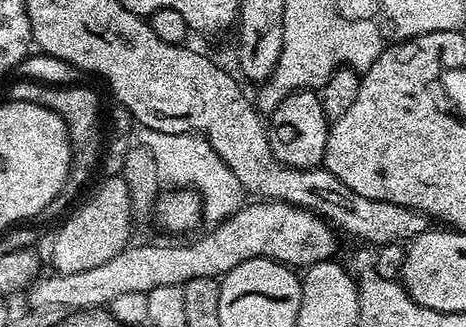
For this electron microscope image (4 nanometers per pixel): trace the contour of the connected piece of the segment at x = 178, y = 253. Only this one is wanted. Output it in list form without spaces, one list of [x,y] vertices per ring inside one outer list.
[[[256,199],[251,202],[241,204],[240,210],[234,215],[230,215],[224,221],[217,221],[211,226],[209,233],[201,235],[197,241],[192,241],[189,245],[136,245],[129,244],[128,248],[118,251],[114,259],[109,259],[106,263],[101,263],[99,267],[90,267],[90,271],[78,271],[74,275],[53,272],[52,277],[39,276],[26,289],[28,295],[28,305],[31,308],[42,307],[62,307],[67,311],[74,309],[98,309],[106,307],[110,299],[116,298],[129,291],[142,291],[149,293],[154,291],[154,287],[166,287],[167,285],[183,285],[190,279],[200,279],[202,277],[223,278],[225,273],[230,272],[238,263],[246,259],[255,257],[269,257],[271,261],[281,261],[289,267],[307,267],[319,261],[331,261],[336,254],[337,230],[333,229],[328,222],[322,220],[317,213],[311,213],[305,209],[294,207],[285,201],[266,201]]]

